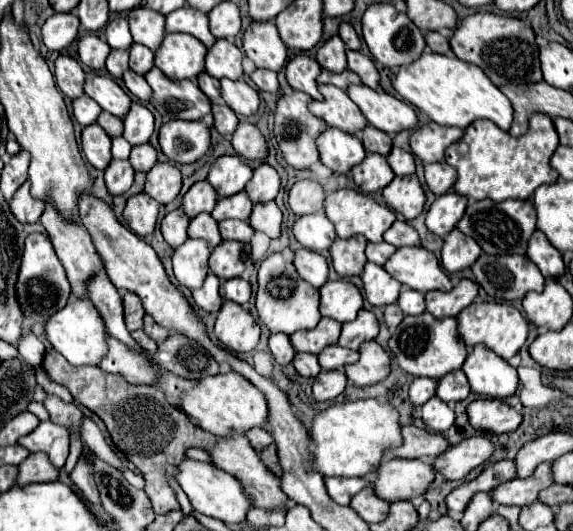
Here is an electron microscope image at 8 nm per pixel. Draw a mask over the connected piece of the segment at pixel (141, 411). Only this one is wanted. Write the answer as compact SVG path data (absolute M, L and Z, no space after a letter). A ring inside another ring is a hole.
M49 350L43 360L49 376L63 384L75 400L93 410L107 426L113 444L127 456L127 460L143 474L145 492L151 498L155 514L167 514L179 510L177 494L169 486L167 478L175 478L175 468L187 458L187 448L203 448L211 450L217 444L217 436L195 426L189 416L177 406L169 404L167 396L155 386L135 386L129 384L119 374L107 374L97 366L71 366L61 354ZM123 400L123 406L121 406Z

